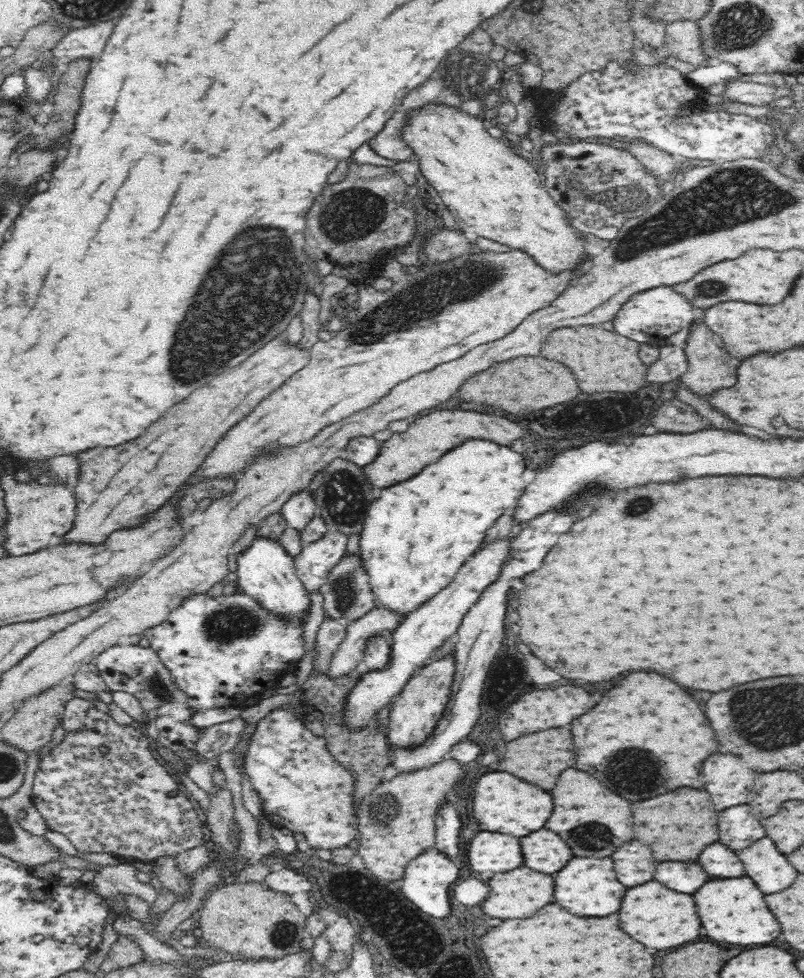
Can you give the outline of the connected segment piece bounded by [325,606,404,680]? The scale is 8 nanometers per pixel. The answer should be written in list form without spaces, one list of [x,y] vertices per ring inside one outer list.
[[[375,606],[362,618],[346,624],[346,638],[336,649],[325,675],[337,680],[352,672],[361,672],[364,665],[365,640],[372,635],[390,633],[403,618],[404,616],[394,615],[393,612]]]

